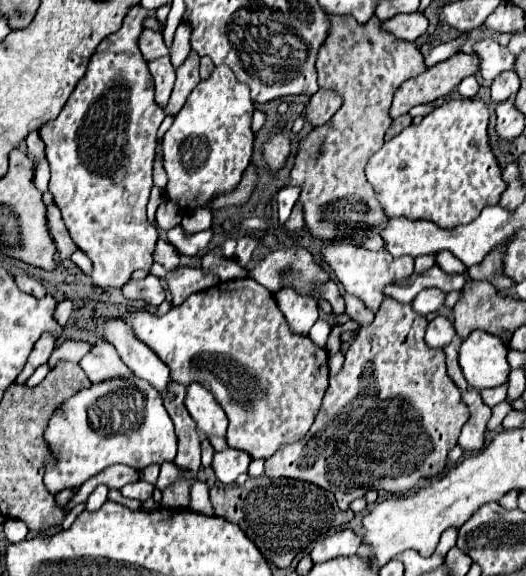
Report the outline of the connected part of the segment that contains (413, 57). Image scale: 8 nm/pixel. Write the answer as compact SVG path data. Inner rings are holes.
M329 16L329 20L331 20L331 32L317 56L317 76L321 88L335 90L343 96L343 106L333 114L333 118L327 124L323 124L321 128L313 128L309 132L309 136L299 146L295 168L291 170L291 184L299 184L303 188L299 202L303 204L305 224L315 238L327 242L341 240L347 236L359 236L379 226L383 220L387 220L387 216L383 214L377 202L373 186L367 182L363 170L367 160L373 156L373 152L377 152L383 146L383 136L391 124L389 104L393 100L395 90L405 80L427 70L423 66L423 56L419 48L411 42L399 42L391 34L383 32L377 18L371 20L371 30L361 26L357 20L353 20L353 16ZM319 148L323 148L321 156L317 160L311 160L311 154L317 154Z

